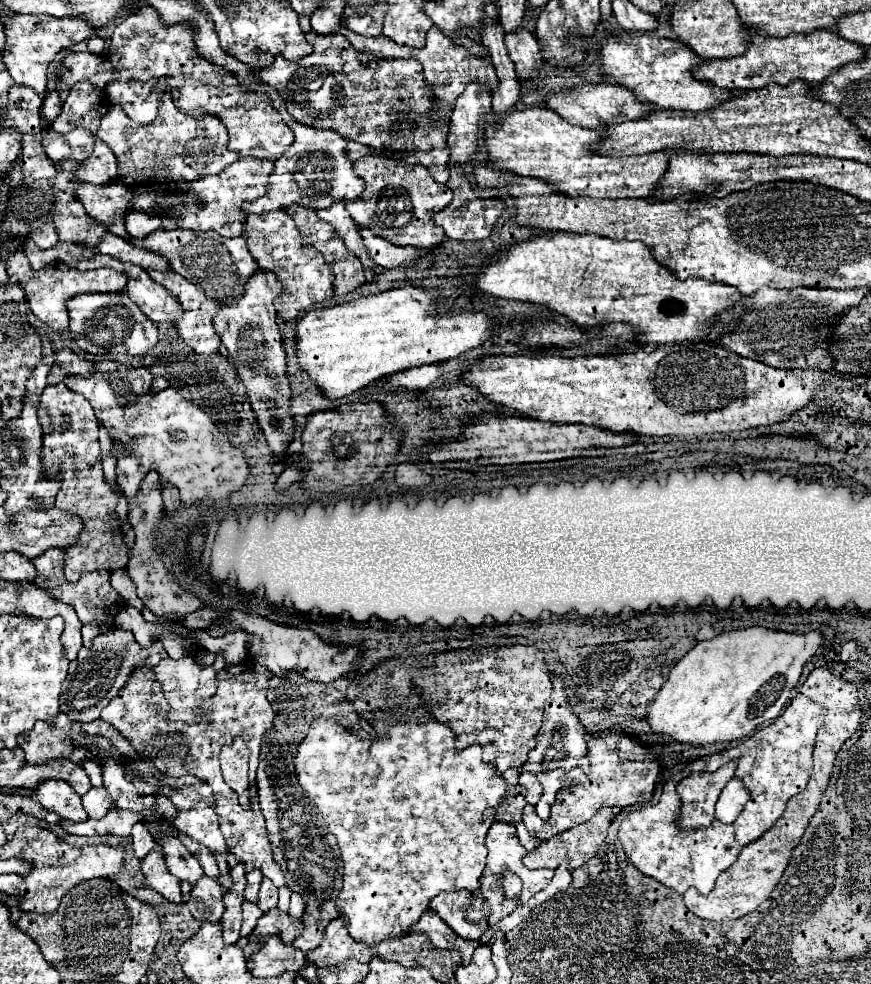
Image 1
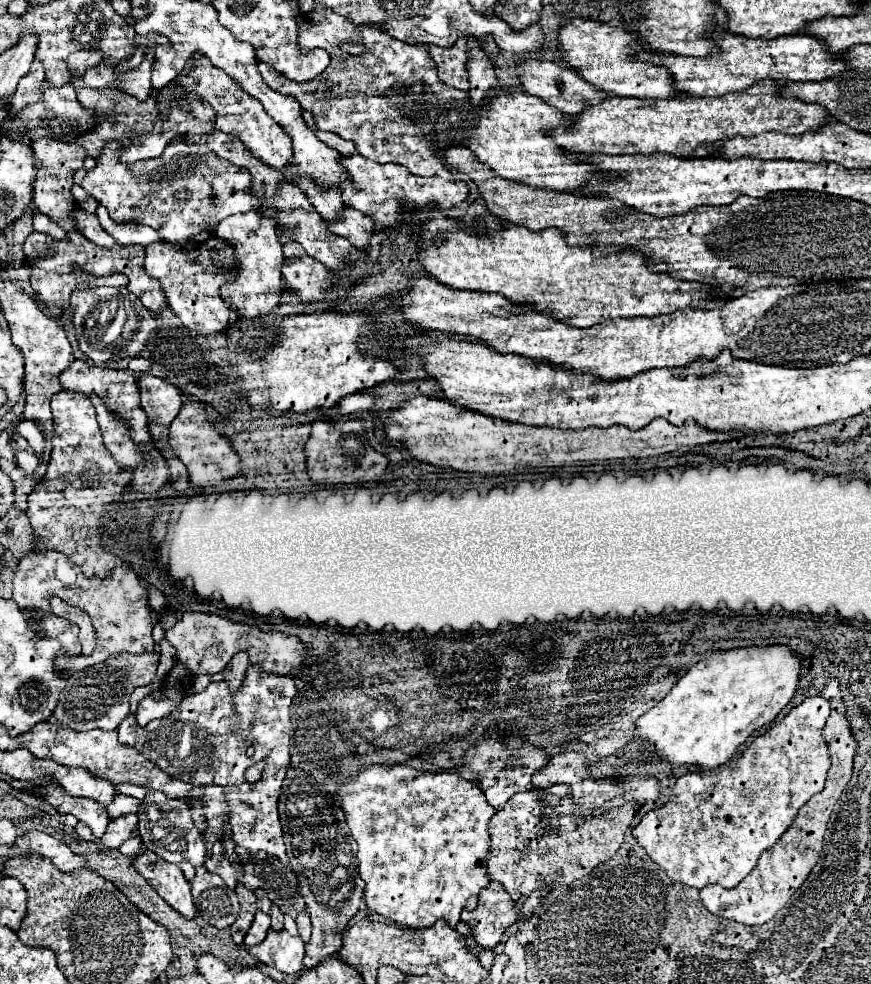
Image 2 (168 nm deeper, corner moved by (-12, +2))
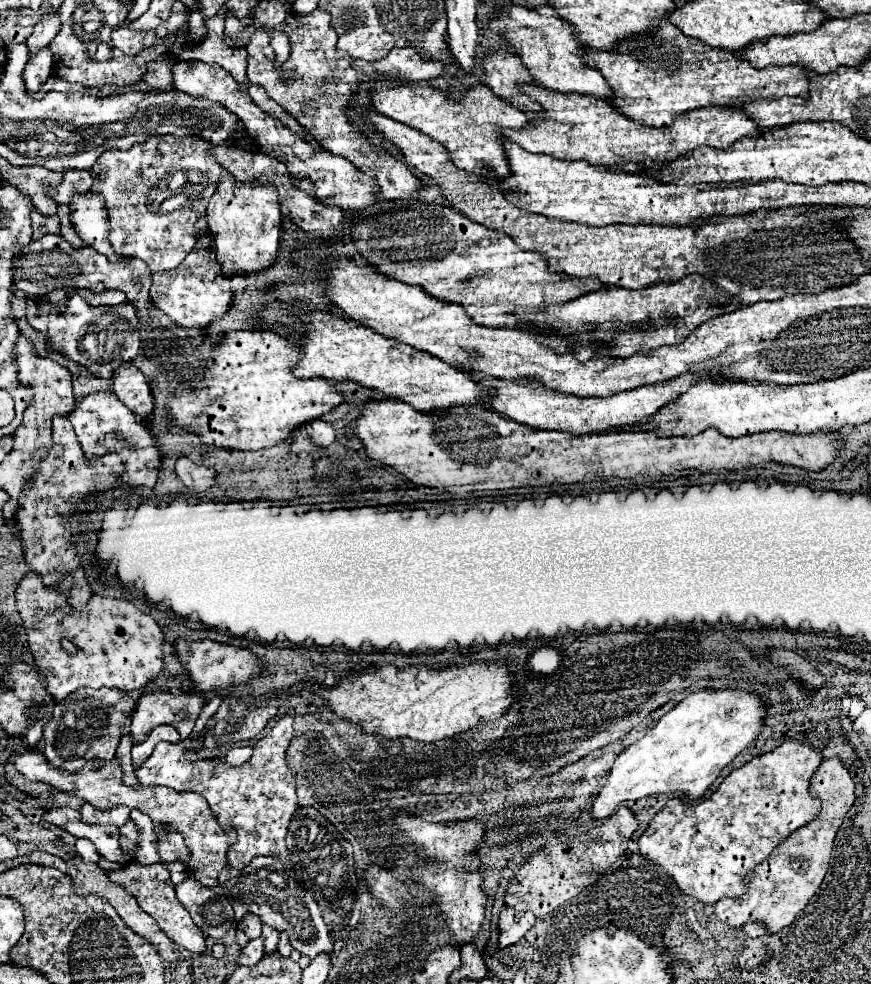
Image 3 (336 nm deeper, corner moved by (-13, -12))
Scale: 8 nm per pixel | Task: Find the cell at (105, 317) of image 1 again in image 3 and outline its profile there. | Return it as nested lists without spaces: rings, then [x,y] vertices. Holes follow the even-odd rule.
[[[71,296],[65,312],[57,312],[41,298],[27,302],[27,320],[33,328],[41,330],[55,350],[85,366],[97,378],[113,378],[115,370],[129,364],[139,352],[139,318],[135,308],[125,302],[119,306],[91,306],[81,296]]]

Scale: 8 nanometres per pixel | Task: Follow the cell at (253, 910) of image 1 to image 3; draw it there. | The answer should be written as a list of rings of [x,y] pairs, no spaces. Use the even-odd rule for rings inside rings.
[[[255,938],[255,940],[251,940],[241,950],[241,954],[237,958],[237,964],[241,964],[241,966],[255,966],[263,956],[265,956],[265,952],[263,952],[263,940]]]

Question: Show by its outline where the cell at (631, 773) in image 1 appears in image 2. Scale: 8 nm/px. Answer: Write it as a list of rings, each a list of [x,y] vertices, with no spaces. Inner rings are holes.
[[[632,778],[632,780],[624,780],[624,796],[606,802],[602,808],[594,810],[594,814],[600,814],[600,810],[622,806],[628,800],[644,804],[648,800],[658,800],[658,798],[660,798],[660,782],[656,778]]]

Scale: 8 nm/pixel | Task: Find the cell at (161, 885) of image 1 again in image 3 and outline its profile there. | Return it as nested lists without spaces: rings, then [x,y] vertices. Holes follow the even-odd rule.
[[[129,862],[123,870],[117,870],[117,872],[109,872],[111,880],[115,884],[121,884],[125,886],[139,902],[139,906],[151,914],[155,918],[155,922],[159,924],[159,928],[171,938],[175,940],[177,944],[185,946],[187,950],[195,952],[195,954],[201,954],[205,950],[205,936],[201,932],[201,928],[191,920],[187,908],[177,900],[175,896],[175,886],[169,884],[169,882],[161,882],[157,878],[169,878],[169,870],[165,864],[139,864],[139,862]]]

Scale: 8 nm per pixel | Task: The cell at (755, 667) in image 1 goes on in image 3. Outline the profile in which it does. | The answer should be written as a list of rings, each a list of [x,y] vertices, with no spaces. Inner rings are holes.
[[[703,688],[691,692],[647,730],[641,740],[617,756],[607,784],[593,802],[593,818],[607,818],[621,802],[651,794],[683,792],[691,800],[703,798],[721,770],[761,734],[767,710],[769,704],[757,692],[739,688]]]

